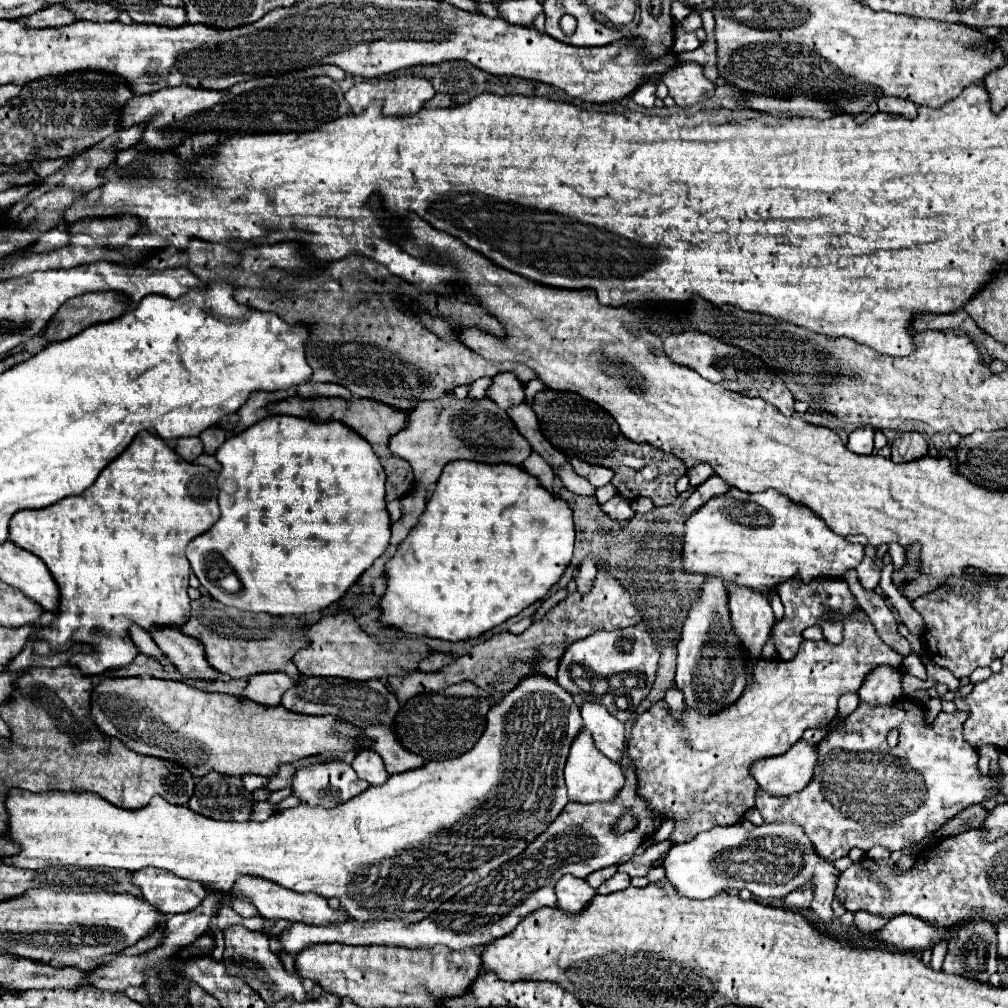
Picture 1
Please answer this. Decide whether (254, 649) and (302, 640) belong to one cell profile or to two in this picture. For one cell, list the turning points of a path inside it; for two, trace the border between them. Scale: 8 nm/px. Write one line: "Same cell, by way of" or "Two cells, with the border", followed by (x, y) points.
Same cell, by way of (277, 652)

